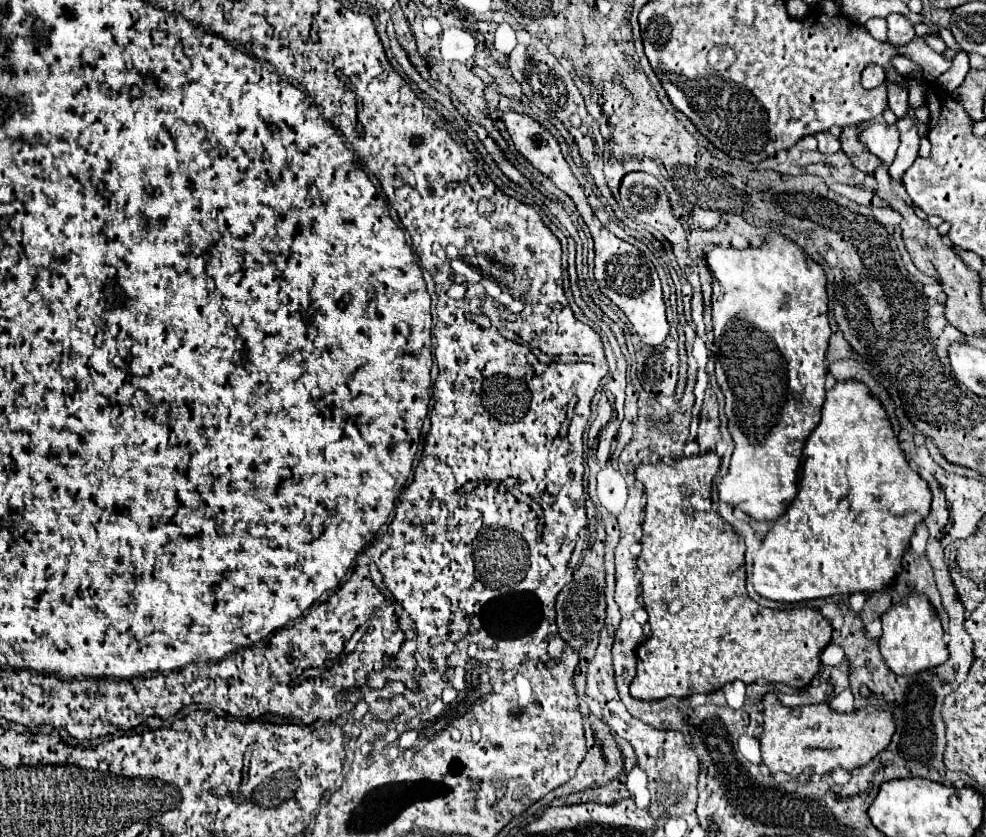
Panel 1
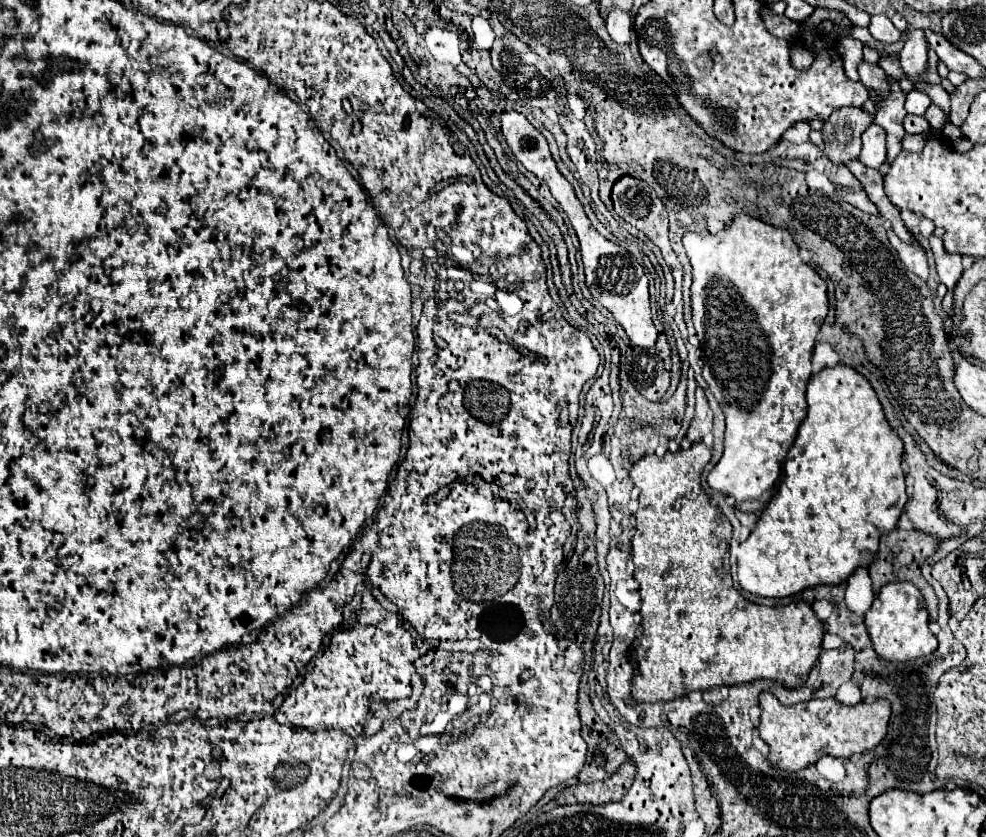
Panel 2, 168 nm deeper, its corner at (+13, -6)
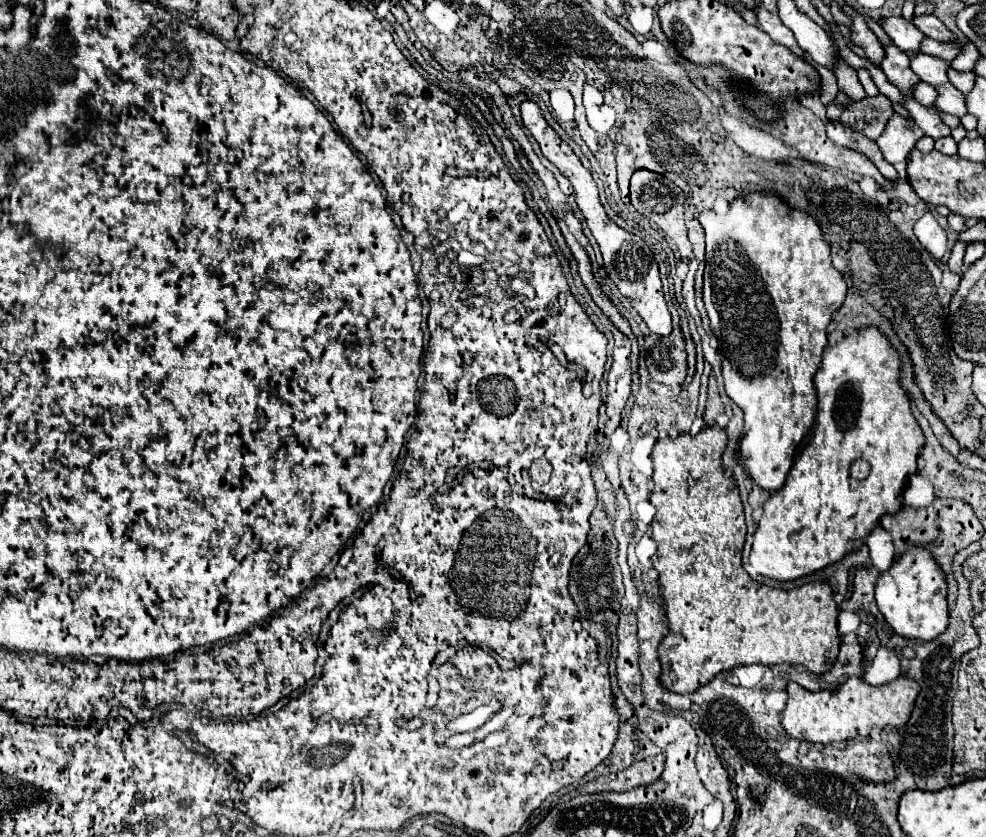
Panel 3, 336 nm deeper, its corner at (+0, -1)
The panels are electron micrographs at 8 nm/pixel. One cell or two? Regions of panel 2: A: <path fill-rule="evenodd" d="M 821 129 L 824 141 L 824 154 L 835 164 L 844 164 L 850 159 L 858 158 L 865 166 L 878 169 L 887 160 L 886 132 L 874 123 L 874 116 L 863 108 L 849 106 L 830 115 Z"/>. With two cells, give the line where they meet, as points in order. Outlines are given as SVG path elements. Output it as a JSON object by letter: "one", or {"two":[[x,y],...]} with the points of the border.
{"A":{"two":[[873,121],[861,134],[861,147],[858,158]]}}

